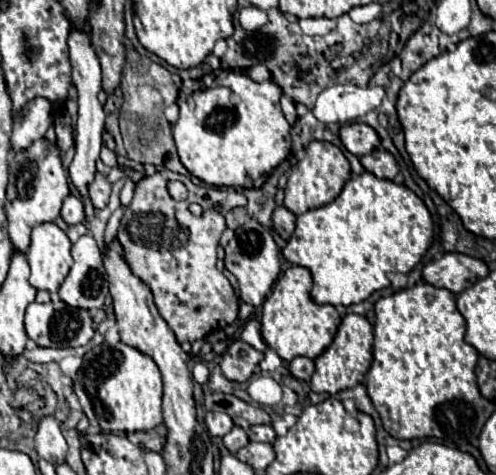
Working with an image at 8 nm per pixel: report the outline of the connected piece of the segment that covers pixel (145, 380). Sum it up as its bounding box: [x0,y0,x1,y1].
[74,341,162,431]

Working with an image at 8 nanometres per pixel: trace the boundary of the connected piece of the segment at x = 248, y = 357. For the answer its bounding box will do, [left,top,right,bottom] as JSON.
[220,339,264,383]

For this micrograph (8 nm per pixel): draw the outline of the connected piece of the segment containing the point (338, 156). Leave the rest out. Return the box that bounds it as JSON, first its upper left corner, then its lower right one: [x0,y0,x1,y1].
[284,141,350,215]

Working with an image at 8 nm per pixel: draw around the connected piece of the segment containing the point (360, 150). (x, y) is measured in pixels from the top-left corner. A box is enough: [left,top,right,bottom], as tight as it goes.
[340,123,380,157]

